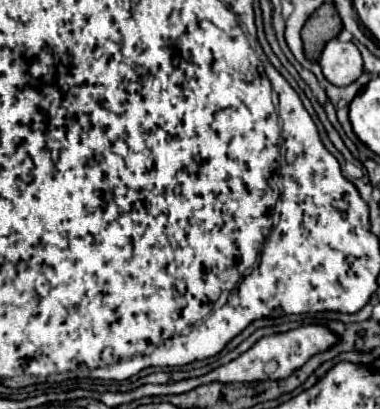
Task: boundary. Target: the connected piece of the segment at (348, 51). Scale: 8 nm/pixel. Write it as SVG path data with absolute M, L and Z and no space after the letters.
M338 37L324 47L320 55L320 65L324 77L338 87L350 85L364 73L364 63L358 47L352 41L344 43Z

